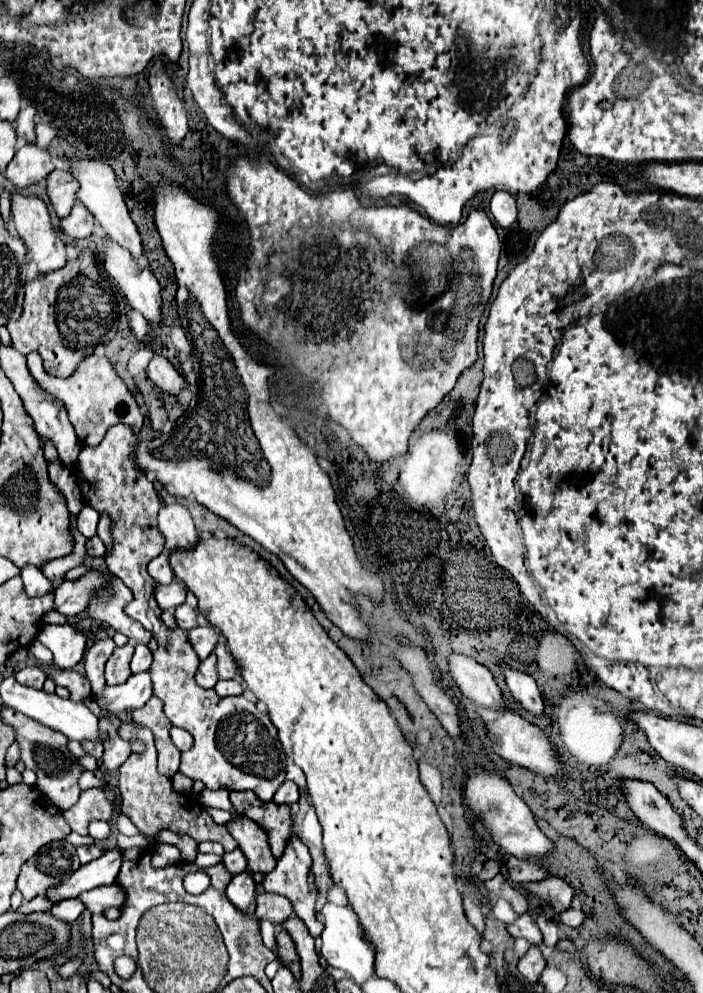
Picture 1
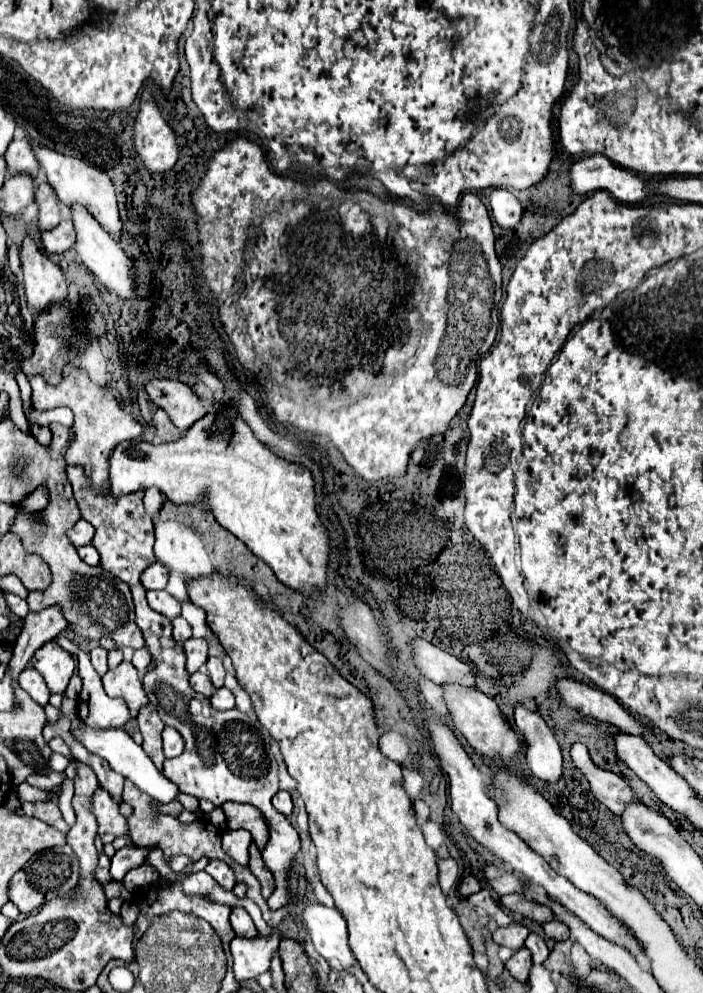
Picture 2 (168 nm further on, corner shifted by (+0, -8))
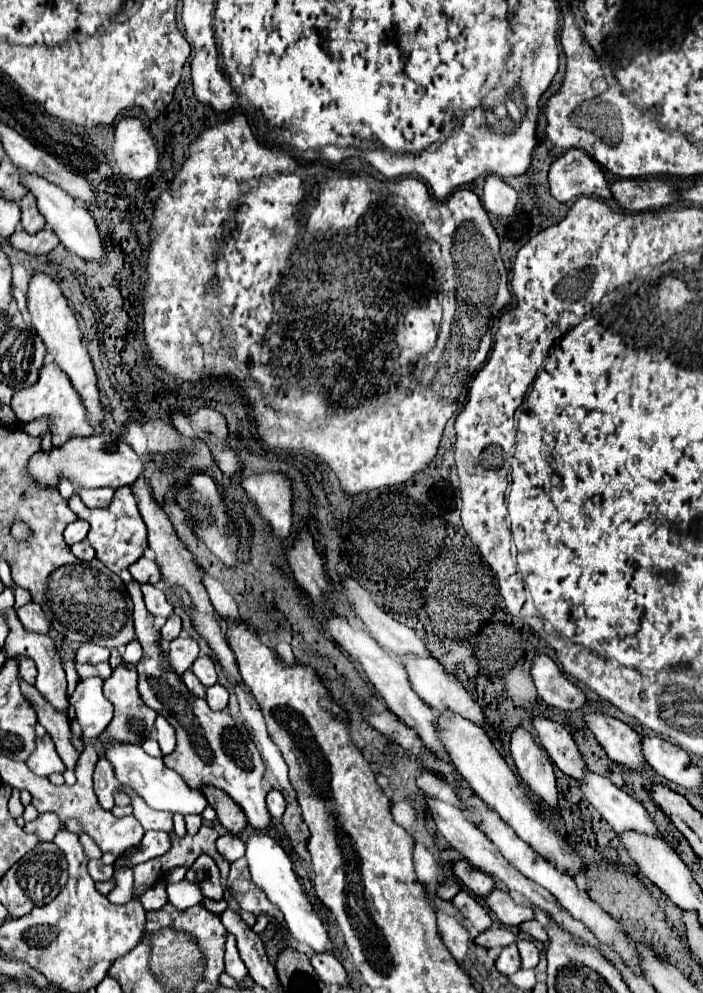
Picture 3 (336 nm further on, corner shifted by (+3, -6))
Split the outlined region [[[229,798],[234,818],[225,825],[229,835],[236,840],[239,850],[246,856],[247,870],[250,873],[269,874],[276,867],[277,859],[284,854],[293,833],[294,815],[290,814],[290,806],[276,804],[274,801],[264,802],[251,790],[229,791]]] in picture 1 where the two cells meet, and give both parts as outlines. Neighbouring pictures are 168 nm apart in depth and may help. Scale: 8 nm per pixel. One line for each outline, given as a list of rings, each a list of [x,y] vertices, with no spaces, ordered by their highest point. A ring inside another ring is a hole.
[[[251,790],[229,791],[229,798],[235,813],[254,820],[264,828],[274,857],[282,856],[293,833],[294,815],[290,814],[290,806],[274,801],[264,802]]]
[[[234,812],[234,818],[225,824],[229,835],[236,840],[239,850],[246,856],[247,870],[250,873],[269,874],[276,867],[269,844],[268,834],[254,820]]]

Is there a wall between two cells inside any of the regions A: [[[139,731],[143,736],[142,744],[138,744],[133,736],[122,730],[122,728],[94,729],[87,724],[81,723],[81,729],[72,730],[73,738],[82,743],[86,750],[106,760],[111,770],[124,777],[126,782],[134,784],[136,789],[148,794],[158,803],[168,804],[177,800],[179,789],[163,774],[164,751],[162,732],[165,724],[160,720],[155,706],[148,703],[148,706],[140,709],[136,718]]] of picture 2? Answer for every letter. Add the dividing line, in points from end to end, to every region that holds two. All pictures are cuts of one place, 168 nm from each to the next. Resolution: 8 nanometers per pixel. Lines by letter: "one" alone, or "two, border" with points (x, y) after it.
A: two, border (141, 745), (149, 759), (162, 771)

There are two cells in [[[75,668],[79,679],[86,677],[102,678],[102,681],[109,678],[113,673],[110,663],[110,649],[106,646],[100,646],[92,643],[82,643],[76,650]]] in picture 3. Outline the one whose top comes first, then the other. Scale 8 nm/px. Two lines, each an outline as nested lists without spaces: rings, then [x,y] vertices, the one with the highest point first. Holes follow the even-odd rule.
[[[82,643],[76,651],[75,660],[81,664],[98,664],[110,658],[110,649],[97,644]]]
[[[108,661],[98,664],[81,664],[76,662],[75,668],[77,668],[77,674],[79,674],[79,679],[81,680],[86,679],[86,677],[98,677],[104,681],[113,673],[112,667],[109,664]]]

